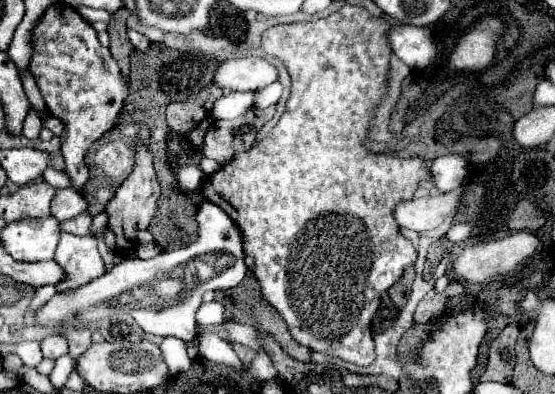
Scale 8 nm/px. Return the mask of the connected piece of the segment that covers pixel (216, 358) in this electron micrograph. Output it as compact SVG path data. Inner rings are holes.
M198 330L198 338L200 338L200 356L210 360L212 364L224 364L238 372L242 370L242 362L232 350L230 342L222 340L214 332L204 332L204 330Z

